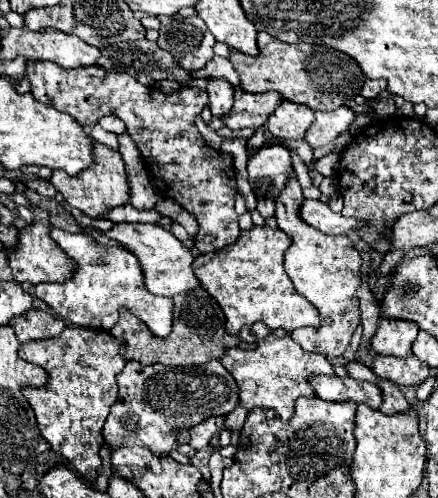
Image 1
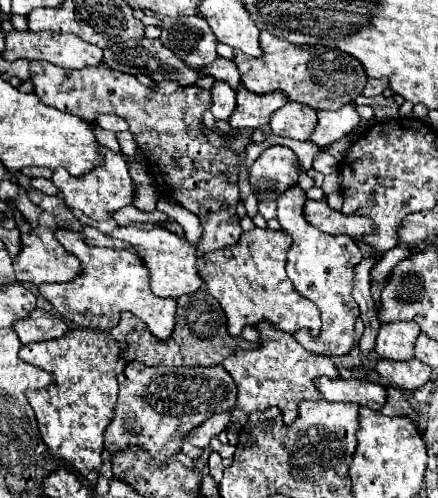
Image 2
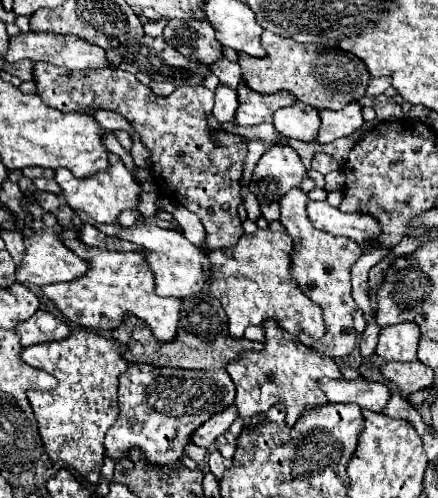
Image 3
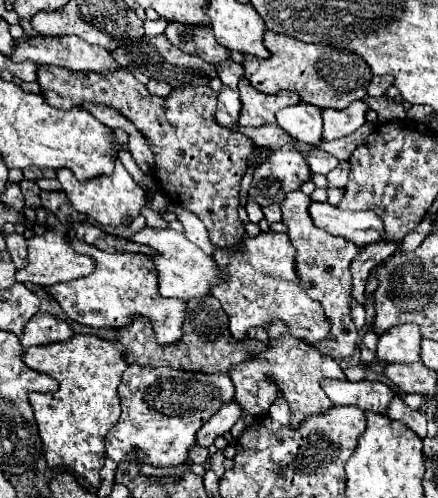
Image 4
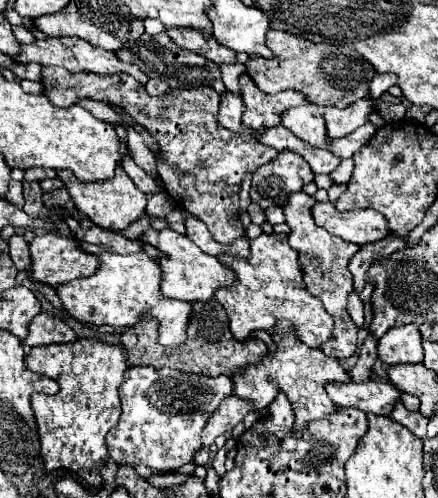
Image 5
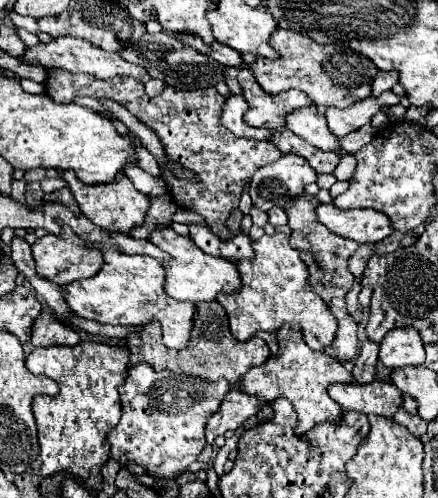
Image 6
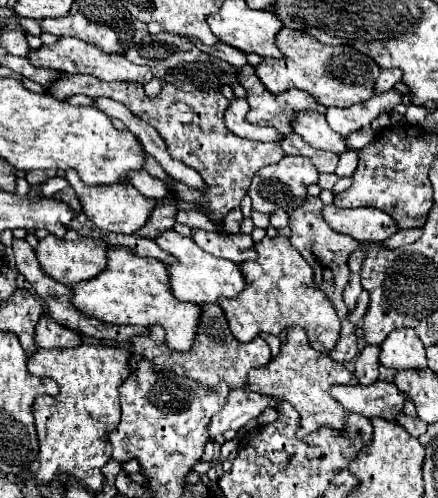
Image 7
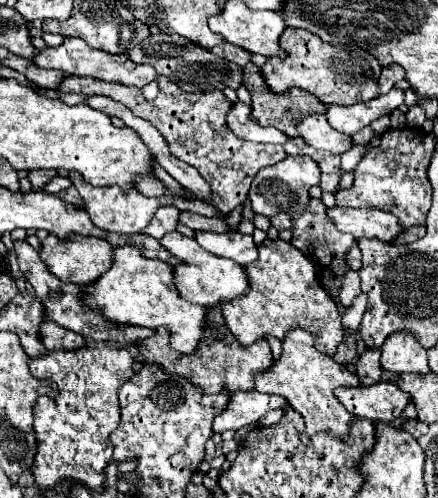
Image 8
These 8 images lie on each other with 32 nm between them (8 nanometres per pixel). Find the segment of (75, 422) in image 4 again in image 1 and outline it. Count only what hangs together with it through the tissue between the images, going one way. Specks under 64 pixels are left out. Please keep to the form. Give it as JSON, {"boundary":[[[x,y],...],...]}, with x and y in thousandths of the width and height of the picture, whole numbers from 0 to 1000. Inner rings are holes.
{"boundary":[[[146,659],[128,679],[55,687],[41,715],[110,747],[110,767],[96,777],[55,779],[96,876],[128,912],[142,912],[201,968],[224,956],[224,904],[237,888],[233,855],[269,799],[265,755],[279,747],[288,723],[274,715],[274,687],[242,663],[215,659]]]}

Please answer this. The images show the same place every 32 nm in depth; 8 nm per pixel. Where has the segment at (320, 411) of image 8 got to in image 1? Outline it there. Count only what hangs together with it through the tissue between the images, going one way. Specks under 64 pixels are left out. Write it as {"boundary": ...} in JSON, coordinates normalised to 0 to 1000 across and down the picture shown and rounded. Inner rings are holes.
{"boundary":[[[575,651],[571,667],[584,675],[584,699],[580,703],[548,703],[525,699],[507,715],[507,735],[539,759],[548,775],[548,811],[575,823],[580,815],[594,819],[621,819],[639,835],[639,843],[658,847],[671,831],[671,807],[685,795],[717,799],[712,775],[703,771],[703,755],[721,751],[763,751],[758,731],[735,711],[699,707],[685,691],[676,691],[658,667],[644,659],[616,663],[603,651]]]}

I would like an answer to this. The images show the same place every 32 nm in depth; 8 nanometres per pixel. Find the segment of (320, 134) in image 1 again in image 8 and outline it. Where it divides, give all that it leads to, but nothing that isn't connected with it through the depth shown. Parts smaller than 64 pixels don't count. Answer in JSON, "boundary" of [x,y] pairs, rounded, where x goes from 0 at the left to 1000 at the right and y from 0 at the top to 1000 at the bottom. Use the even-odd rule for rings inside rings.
{"boundary":[[[900,177],[886,189],[868,189],[831,209],[808,213],[749,213],[744,237],[758,257],[785,269],[808,269],[822,257],[840,253],[849,241],[890,229],[900,217],[909,217],[922,205],[922,185]]]}

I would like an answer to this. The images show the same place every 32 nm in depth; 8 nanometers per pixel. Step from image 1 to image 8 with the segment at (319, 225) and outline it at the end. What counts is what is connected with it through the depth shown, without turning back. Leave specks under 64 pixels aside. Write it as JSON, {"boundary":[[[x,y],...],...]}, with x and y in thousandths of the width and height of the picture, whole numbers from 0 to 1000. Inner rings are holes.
{"boundary":[[[749,418],[749,438],[776,466],[804,470],[813,482],[822,478],[863,478],[863,482],[900,482],[918,454],[904,434],[863,418]]]}

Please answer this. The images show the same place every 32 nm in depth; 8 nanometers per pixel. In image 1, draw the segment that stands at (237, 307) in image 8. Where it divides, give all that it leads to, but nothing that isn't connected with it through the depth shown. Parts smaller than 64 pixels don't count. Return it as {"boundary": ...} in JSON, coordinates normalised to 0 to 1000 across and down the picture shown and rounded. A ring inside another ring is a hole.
{"boundary":[[[603,450],[553,462],[539,490],[447,514],[438,526],[447,558],[511,622],[521,671],[539,675],[553,655],[575,655],[580,647],[603,647],[621,663],[648,659],[658,667],[731,651],[721,618],[676,586],[648,542],[648,506],[662,490],[667,482],[658,470]]]}

